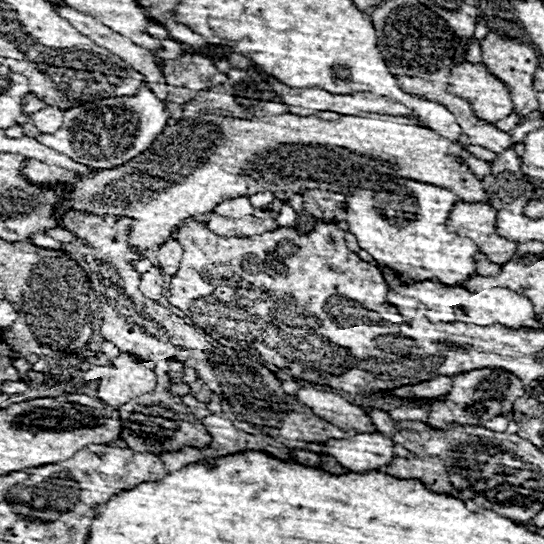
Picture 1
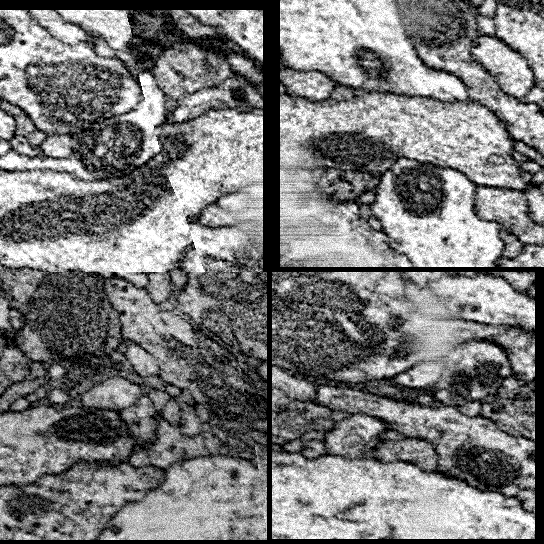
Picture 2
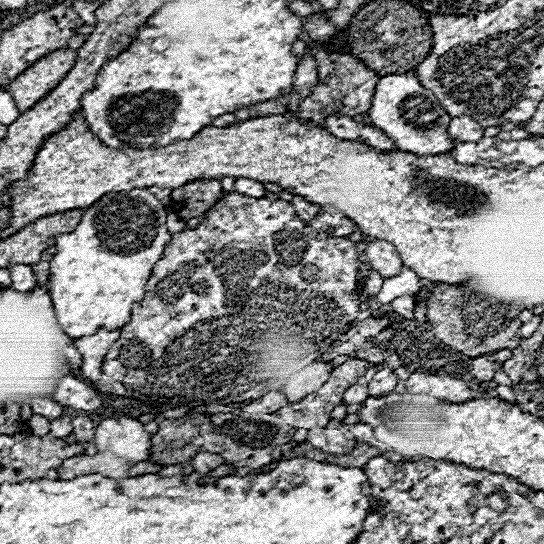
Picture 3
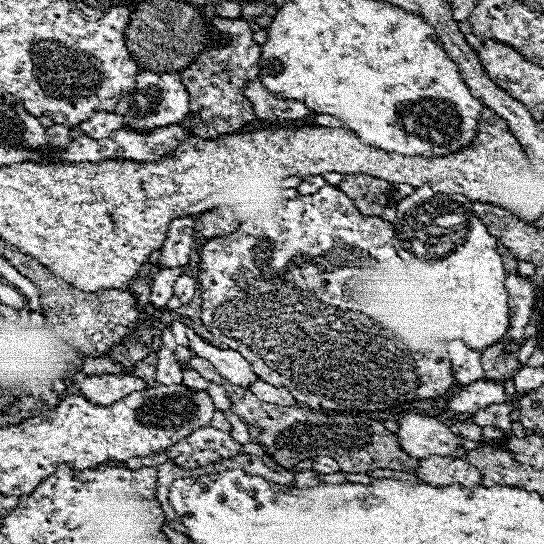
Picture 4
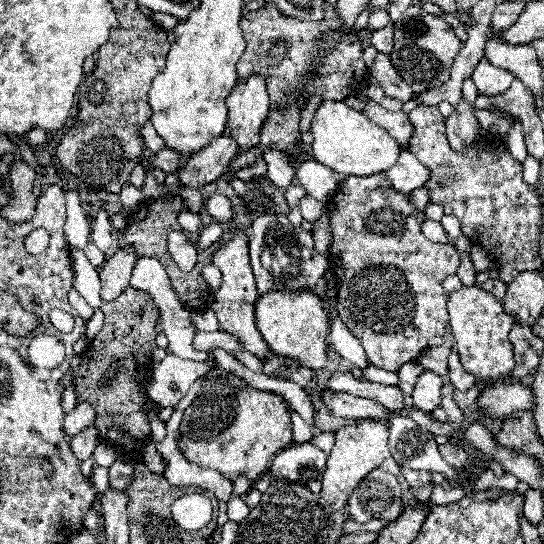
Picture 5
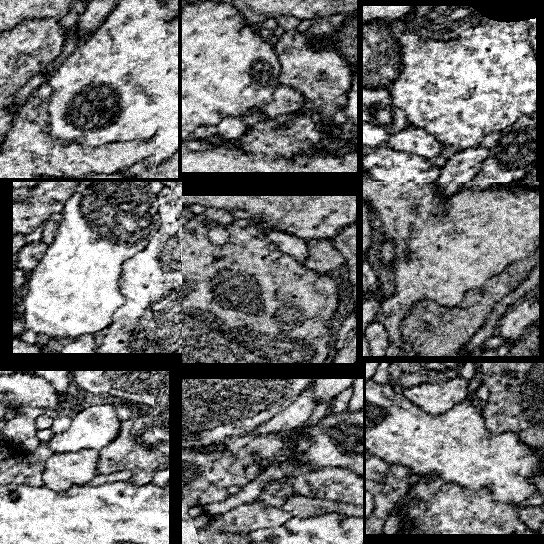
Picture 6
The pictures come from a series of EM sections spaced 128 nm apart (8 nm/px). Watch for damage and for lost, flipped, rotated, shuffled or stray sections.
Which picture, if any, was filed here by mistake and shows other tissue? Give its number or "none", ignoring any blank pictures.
5

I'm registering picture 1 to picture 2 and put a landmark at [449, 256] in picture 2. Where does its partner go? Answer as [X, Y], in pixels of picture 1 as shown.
[433, 277]

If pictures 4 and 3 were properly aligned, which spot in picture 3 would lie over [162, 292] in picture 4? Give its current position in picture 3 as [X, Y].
[392, 295]

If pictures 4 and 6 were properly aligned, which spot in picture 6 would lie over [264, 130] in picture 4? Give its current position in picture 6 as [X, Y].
[274, 136]

